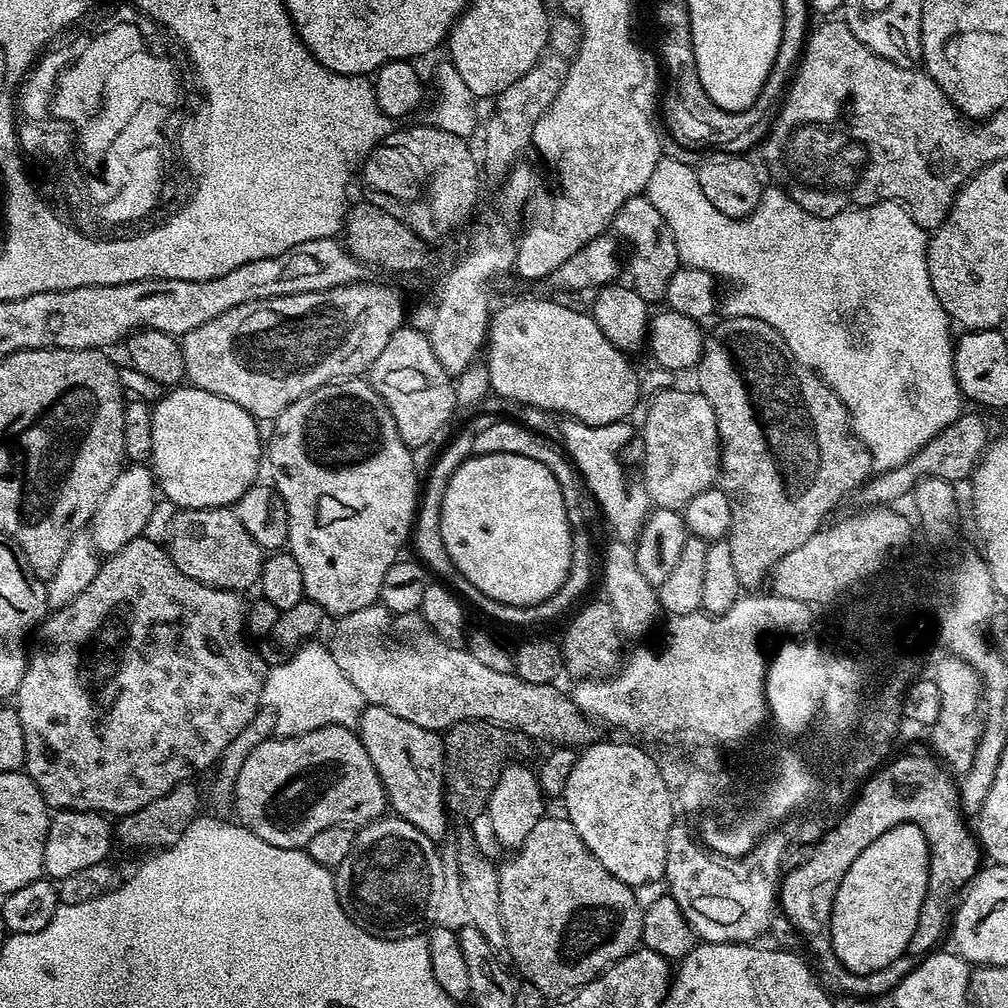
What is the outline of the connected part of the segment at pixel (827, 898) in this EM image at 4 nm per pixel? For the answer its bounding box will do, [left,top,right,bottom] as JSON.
[778,855,914,998]

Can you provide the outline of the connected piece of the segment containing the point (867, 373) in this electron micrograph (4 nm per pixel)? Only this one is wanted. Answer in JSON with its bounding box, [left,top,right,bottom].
[646,155,962,472]

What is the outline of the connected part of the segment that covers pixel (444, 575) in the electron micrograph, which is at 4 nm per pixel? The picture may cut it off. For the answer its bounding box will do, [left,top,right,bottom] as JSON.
[410,414,493,582]

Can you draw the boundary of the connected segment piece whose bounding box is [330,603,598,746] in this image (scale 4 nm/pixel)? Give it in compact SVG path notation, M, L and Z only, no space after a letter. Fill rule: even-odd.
M374 603L369 608L339 617L335 624L330 651L334 662L338 662L338 670L354 682L365 702L382 706L390 710L390 714L398 714L398 718L414 722L414 726L447 730L463 720L480 719L524 732L536 742L553 740L551 743L556 746L587 746L597 739L597 725L581 712L567 691L559 692L556 684L522 682L522 678L512 672L499 672L482 666L482 662L477 662L463 647L445 642L424 617L415 612L394 614Z

